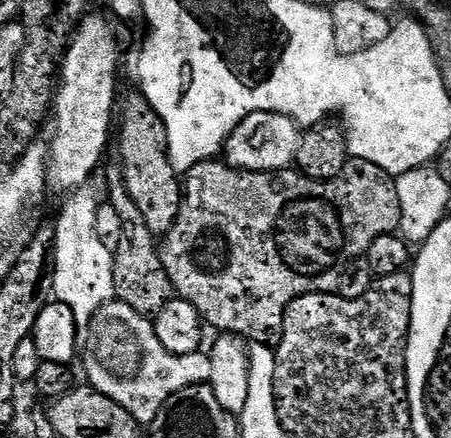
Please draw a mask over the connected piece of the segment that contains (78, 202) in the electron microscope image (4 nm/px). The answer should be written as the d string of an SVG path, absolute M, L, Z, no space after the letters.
M79 188L69 195L70 198L62 206L58 214L58 226L53 227L54 232L54 284L52 294L55 299L68 308L72 308L72 316L76 316L76 324L79 328L89 327L94 314L106 302L115 301L114 292L114 251L104 248L100 236L96 236L96 212L100 202L89 194L89 189Z

